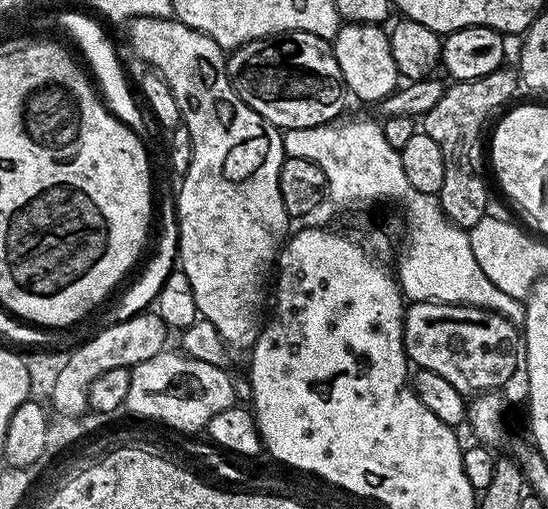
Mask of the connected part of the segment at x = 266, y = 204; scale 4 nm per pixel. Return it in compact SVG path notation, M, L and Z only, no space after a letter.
M162 16L135 17L127 25L127 28L128 40L132 43L132 48L136 51L137 58L145 60L152 67L149 69L153 73L160 75L166 82L166 86L170 86L170 94L174 94L174 98L178 102L178 110L180 111L183 127L188 129L188 138L192 142L190 159L186 164L188 173L185 174L184 181L180 184L180 193L177 194L176 200L174 200L175 215L179 223L179 271L184 272L186 278L190 278L190 286L194 290L197 313L203 319L214 322L214 330L218 330L218 334L224 339L225 345L233 353L247 353L256 345L256 340L260 337L262 327L260 315L264 312L264 287L267 284L269 287L270 277L273 275L274 265L277 263L280 249L284 247L284 241L290 232L290 227L288 228L290 218L286 214L286 206L282 206L282 190L278 190L278 170L282 170L282 162L285 158L284 137L281 129L274 127L269 120L262 118L262 114L258 114L253 108L246 106L246 102L242 102L242 98L238 98L238 94L233 90L232 83L228 77L228 61L225 49L220 48L218 42L214 42L214 38L210 38L204 32L199 32L190 26L186 26L181 20Z

